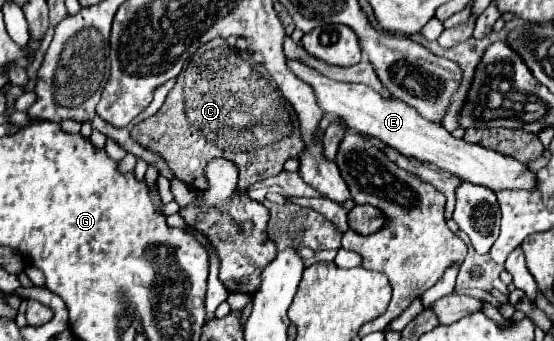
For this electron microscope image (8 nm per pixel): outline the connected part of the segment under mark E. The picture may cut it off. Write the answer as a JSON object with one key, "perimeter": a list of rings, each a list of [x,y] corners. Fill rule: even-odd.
{"perimeter":[[[287,60],[287,66],[291,68],[291,72],[297,78],[307,82],[315,90],[317,104],[323,112],[343,118],[345,124],[351,130],[355,130],[357,134],[377,138],[379,142],[383,142],[389,148],[395,148],[403,156],[437,164],[439,168],[445,168],[447,172],[453,172],[453,174],[461,176],[463,180],[469,180],[479,186],[487,186],[495,192],[503,190],[503,188],[529,190],[535,186],[535,172],[531,172],[527,166],[523,166],[515,158],[481,148],[479,144],[467,144],[463,140],[453,138],[445,128],[441,128],[439,124],[435,124],[431,120],[425,120],[423,116],[417,114],[415,108],[409,108],[409,104],[405,104],[401,100],[395,100],[395,98],[385,100],[383,96],[379,96],[373,88],[369,88],[365,84],[335,82],[297,60],[295,62]]]}

